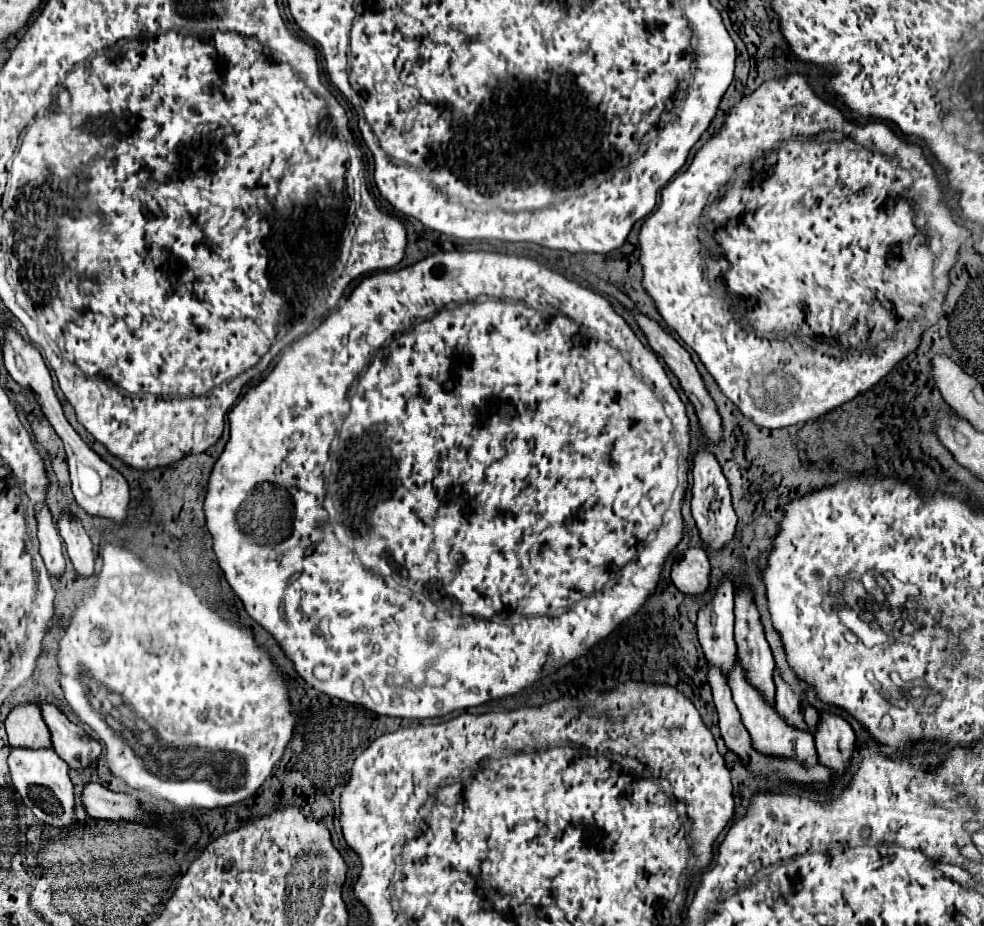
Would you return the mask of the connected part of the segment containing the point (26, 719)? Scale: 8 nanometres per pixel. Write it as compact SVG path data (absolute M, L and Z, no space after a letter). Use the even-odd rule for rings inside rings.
M20 703L6 717L6 733L12 747L40 749L52 745L50 731L36 703Z

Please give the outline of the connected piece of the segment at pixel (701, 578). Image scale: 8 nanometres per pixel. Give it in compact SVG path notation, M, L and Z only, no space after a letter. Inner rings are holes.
M690 547L680 555L680 559L672 565L672 581L674 585L688 595L696 595L706 591L710 575L710 563L704 549Z

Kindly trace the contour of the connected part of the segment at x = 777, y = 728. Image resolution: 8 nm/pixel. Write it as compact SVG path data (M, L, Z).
M740 659L734 661L732 669L728 671L728 685L732 689L732 695L734 695L734 703L742 715L742 723L746 725L750 737L752 737L752 743L754 743L754 749L760 751L760 753L766 753L766 755L782 755L782 757L796 757L804 763L812 763L816 759L816 749L814 749L814 735L806 729L796 729L792 727L790 723L786 723L786 719L776 711L776 707L766 701L766 697L762 695L760 689L756 689L746 673L744 673L744 667L740 665Z

